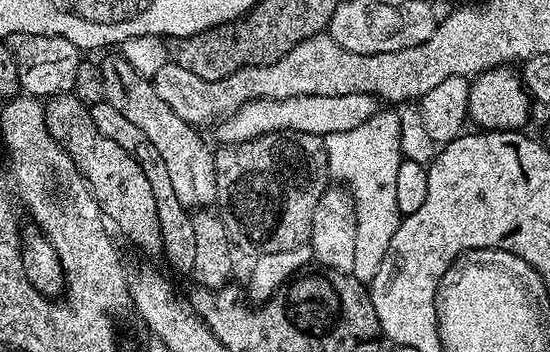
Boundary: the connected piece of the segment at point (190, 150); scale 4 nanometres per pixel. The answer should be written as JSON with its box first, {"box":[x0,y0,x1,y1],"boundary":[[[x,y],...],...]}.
{"box":[98,55,217,211],"boundary":[[[120,55],[107,57],[98,62],[101,79],[105,83],[103,100],[108,101],[113,108],[121,111],[129,123],[134,123],[149,143],[157,147],[157,155],[165,163],[169,171],[169,180],[173,183],[173,195],[181,199],[181,203],[189,211],[198,211],[210,206],[215,201],[217,191],[217,175],[215,174],[215,153],[203,142],[198,128],[189,124],[161,95],[157,95],[155,82],[150,77],[142,77]]]}

